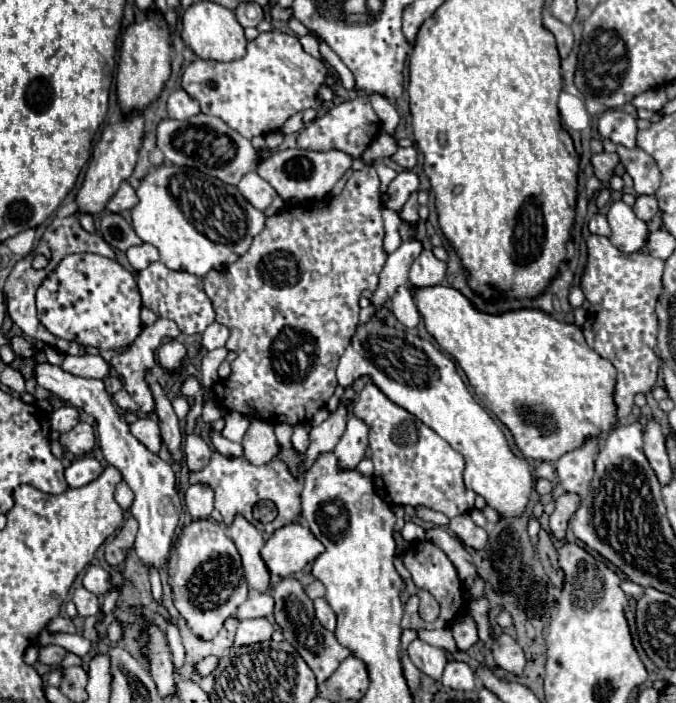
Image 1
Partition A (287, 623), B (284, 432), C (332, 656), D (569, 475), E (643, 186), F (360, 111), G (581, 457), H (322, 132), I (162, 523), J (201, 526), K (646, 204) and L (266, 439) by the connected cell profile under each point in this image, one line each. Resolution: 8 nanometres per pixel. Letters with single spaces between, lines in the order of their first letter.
A C
B
D G
E
F H
I
J
K
L

